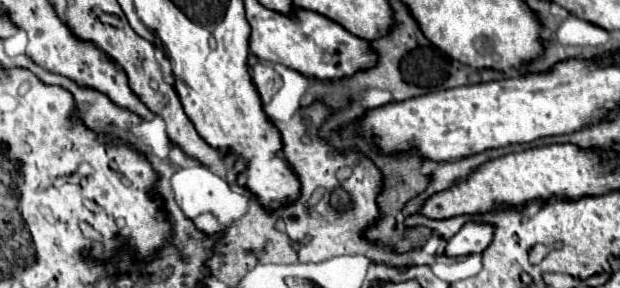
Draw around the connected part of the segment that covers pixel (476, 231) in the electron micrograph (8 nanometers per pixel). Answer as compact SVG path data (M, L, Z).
M465 223L457 235L447 241L445 255L447 257L461 257L473 255L487 249L493 239L493 227L483 223Z

